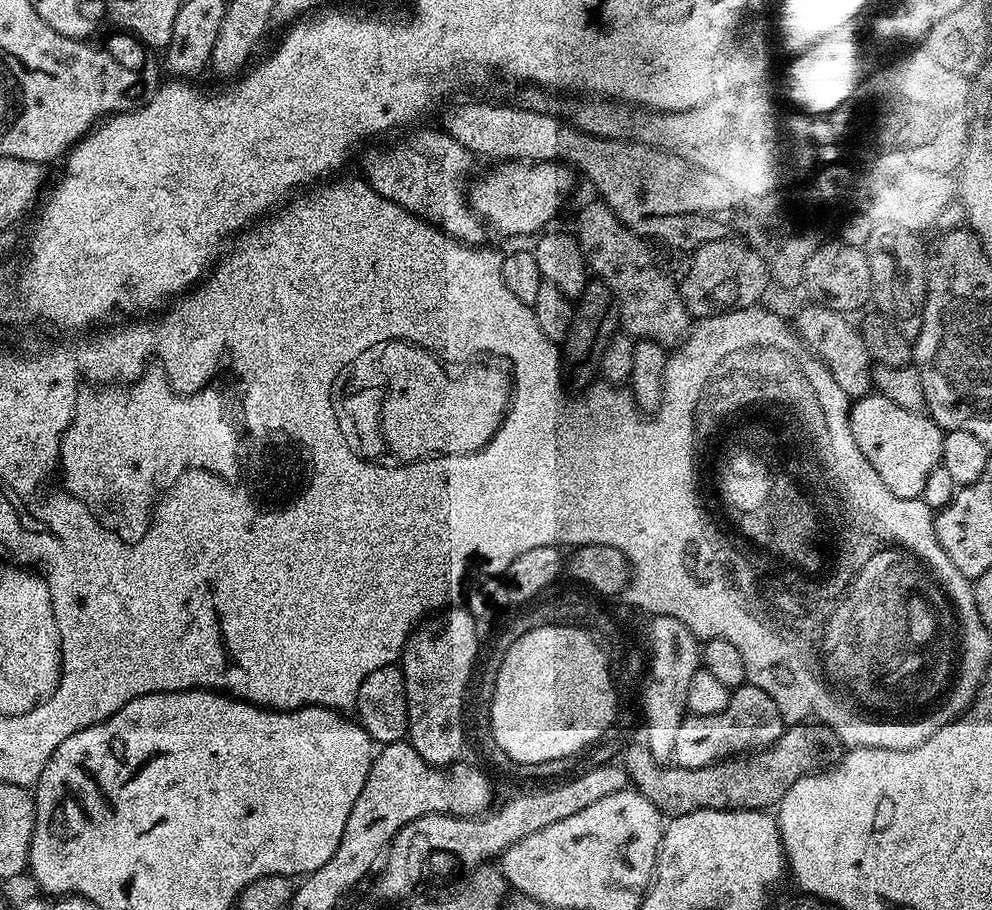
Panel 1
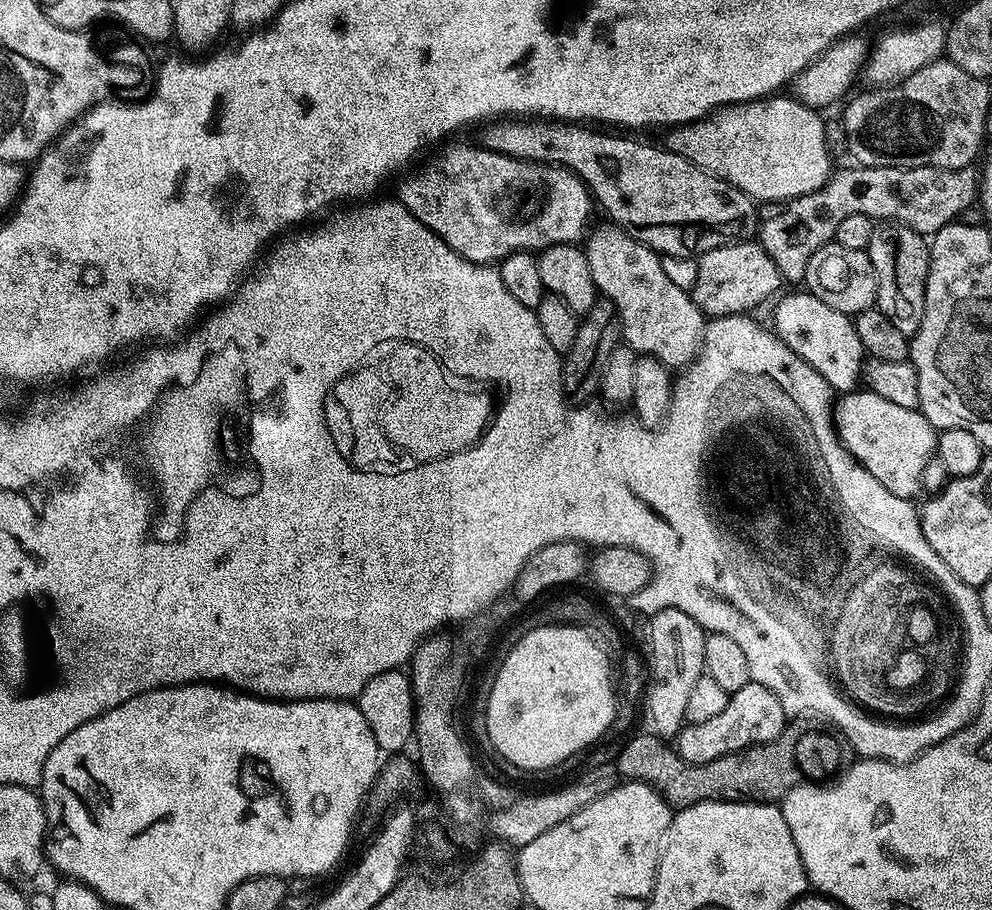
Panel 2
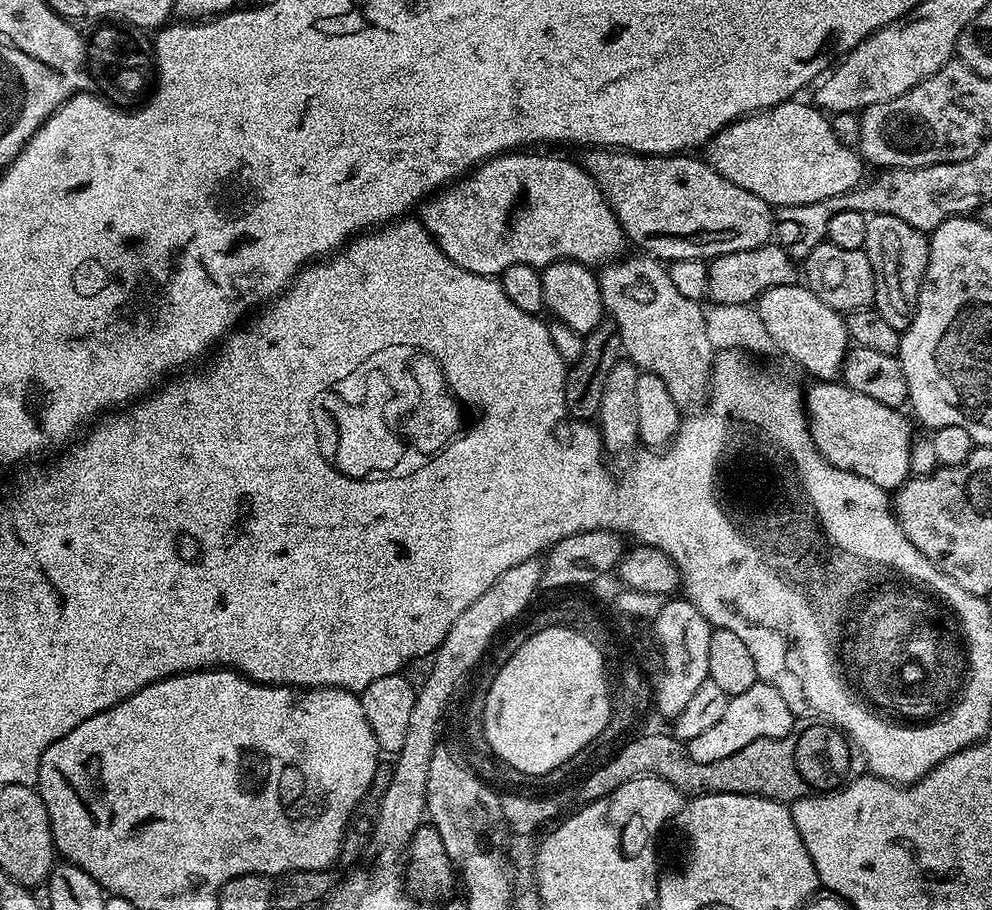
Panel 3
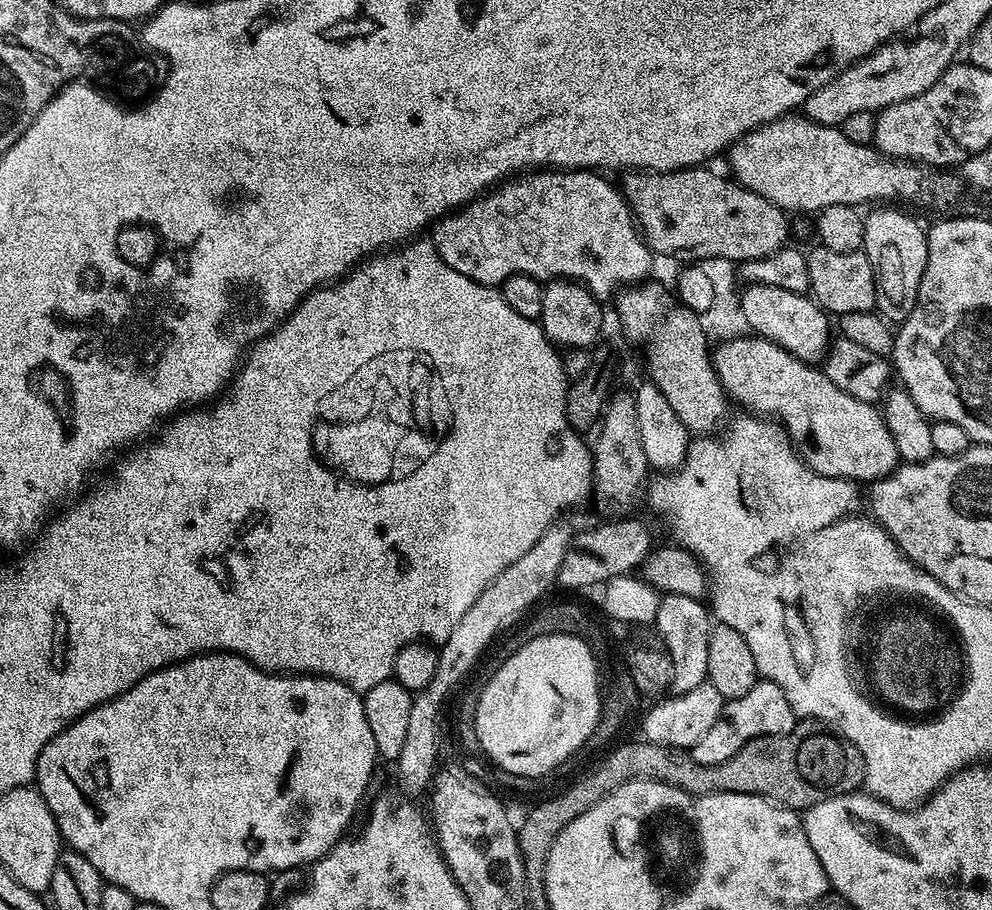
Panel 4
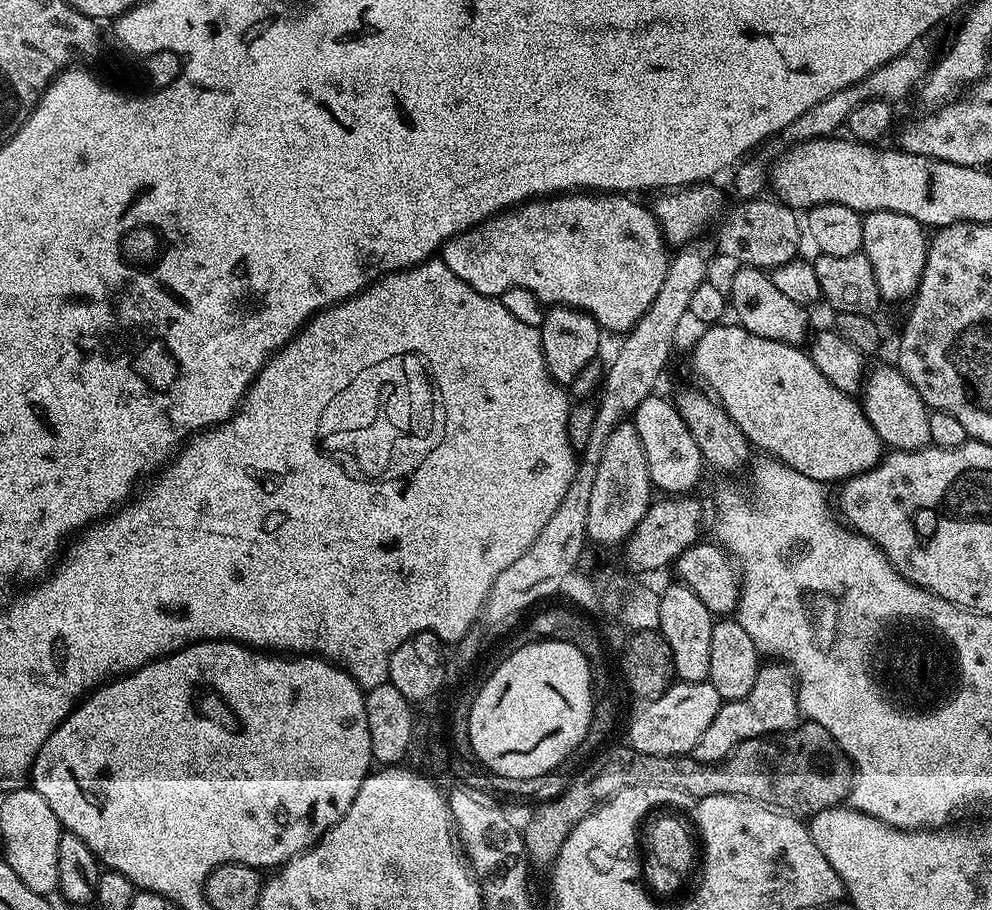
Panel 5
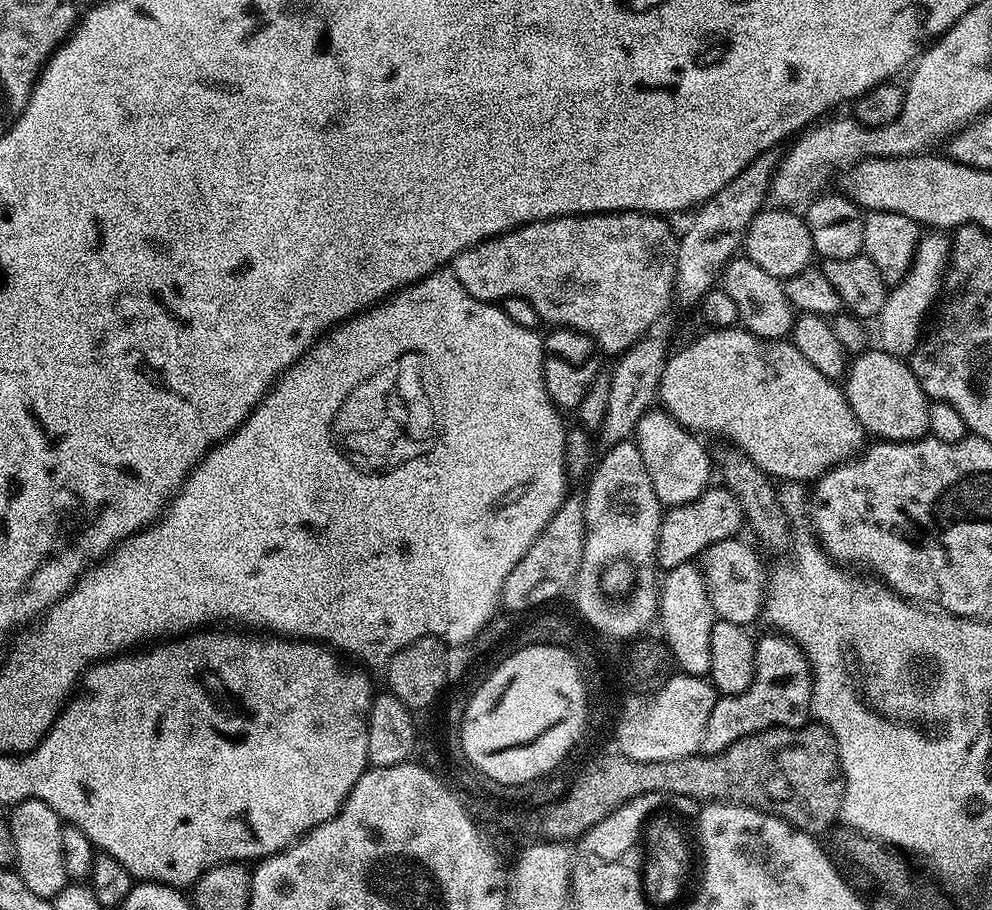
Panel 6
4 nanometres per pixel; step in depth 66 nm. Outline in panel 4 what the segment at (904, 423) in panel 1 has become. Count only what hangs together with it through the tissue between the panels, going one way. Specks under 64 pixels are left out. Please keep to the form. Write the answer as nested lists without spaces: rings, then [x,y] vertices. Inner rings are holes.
[[[747,334],[734,340],[717,343],[711,358],[725,393],[735,403],[737,400],[744,407],[741,409],[779,421],[787,439],[800,453],[801,460],[820,476],[828,476],[831,480],[879,482],[890,475],[901,463],[895,440],[887,428],[881,409],[876,404],[858,402],[858,398],[850,398],[846,390],[838,390],[838,386],[834,386],[834,382],[826,378],[823,370],[816,366],[809,366],[804,360],[794,358],[794,354],[782,350],[782,346],[761,336]]]

